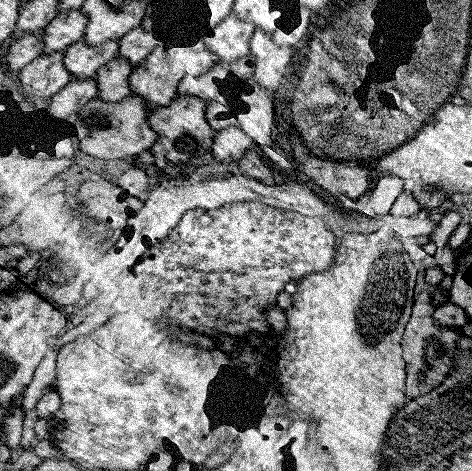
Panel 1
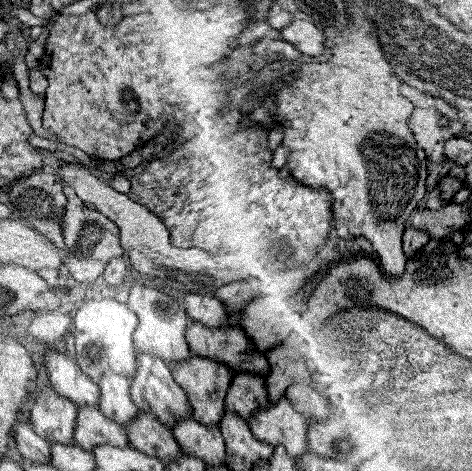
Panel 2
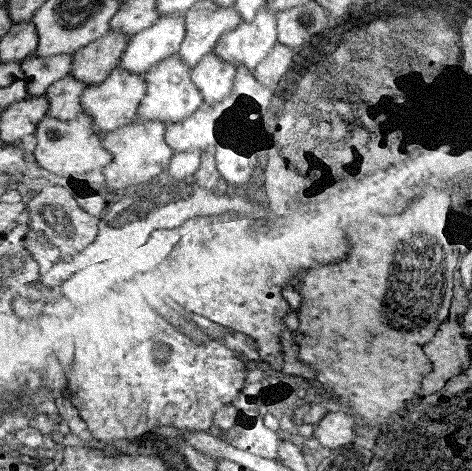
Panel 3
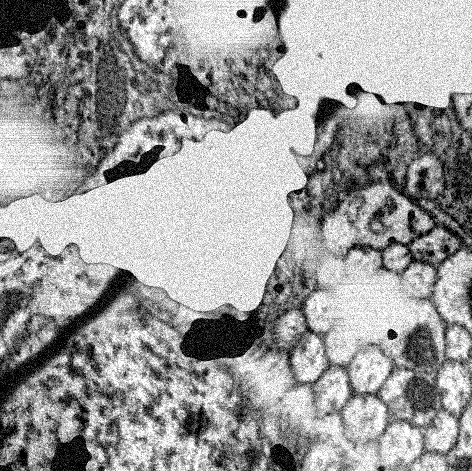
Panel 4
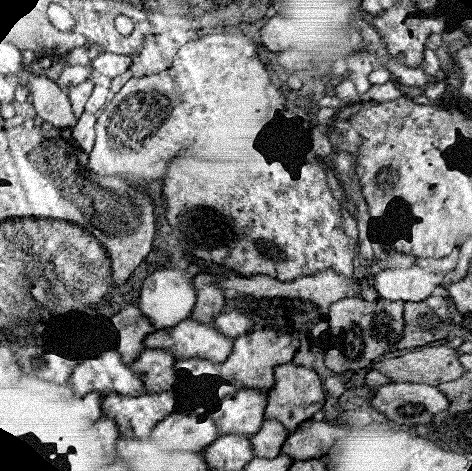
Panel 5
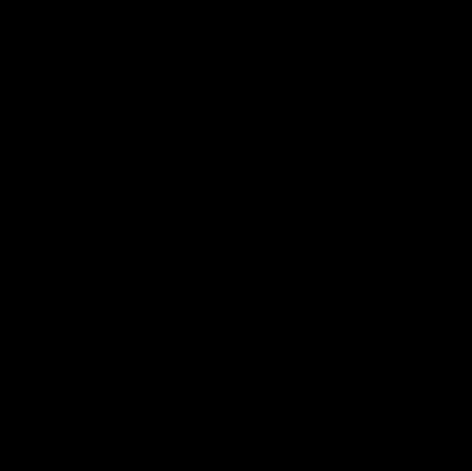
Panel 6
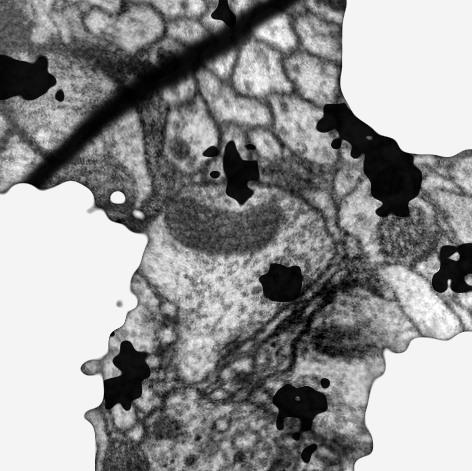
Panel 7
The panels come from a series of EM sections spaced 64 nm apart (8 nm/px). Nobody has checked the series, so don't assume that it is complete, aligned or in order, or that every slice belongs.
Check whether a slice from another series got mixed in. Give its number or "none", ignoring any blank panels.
4

